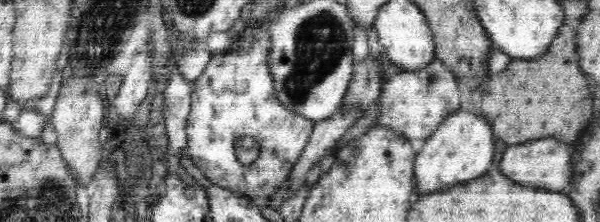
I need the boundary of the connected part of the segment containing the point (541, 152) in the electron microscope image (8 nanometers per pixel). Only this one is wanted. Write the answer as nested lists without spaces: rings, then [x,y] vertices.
[[[534,140],[520,146],[508,146],[502,156],[502,164],[497,170],[502,171],[508,179],[521,185],[535,189],[551,189],[552,192],[562,192],[572,180],[573,145],[562,144],[560,140]]]

